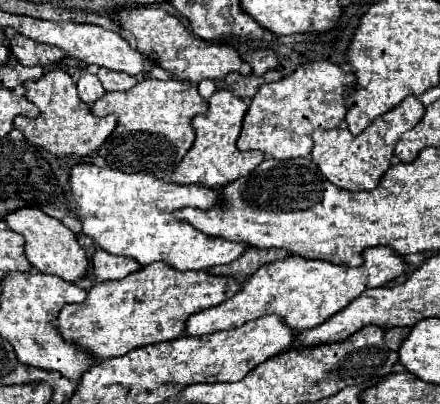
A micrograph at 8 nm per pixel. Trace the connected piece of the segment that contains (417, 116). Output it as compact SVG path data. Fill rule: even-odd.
M408 95L400 105L390 109L386 115L378 117L368 129L364 129L356 137L348 129L340 127L330 131L314 131L312 161L318 165L322 175L336 187L342 187L346 191L370 191L378 185L382 173L390 167L394 145L400 139L400 135L404 131L410 131L422 117L424 105L414 95Z

